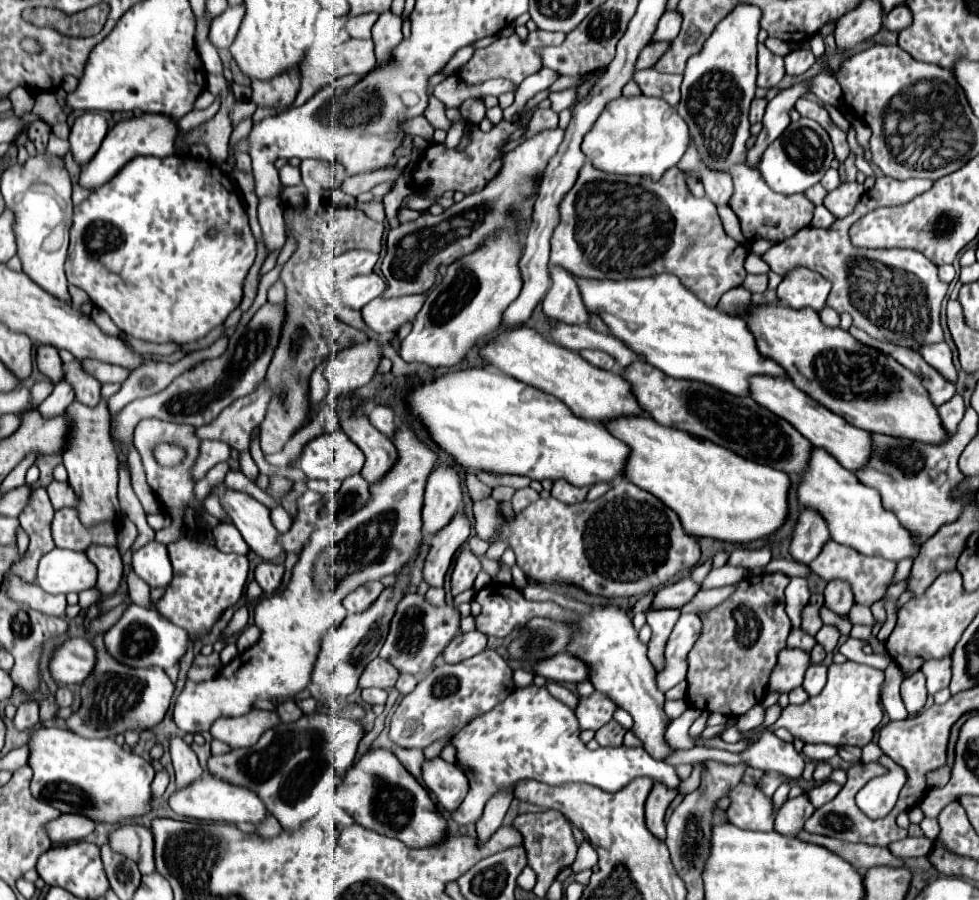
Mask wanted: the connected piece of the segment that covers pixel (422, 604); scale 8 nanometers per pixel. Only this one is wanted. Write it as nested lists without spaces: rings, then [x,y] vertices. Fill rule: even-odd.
[[[411,593],[403,597],[395,609],[395,615],[389,623],[389,635],[381,647],[381,659],[393,663],[401,673],[427,673],[457,631],[459,611],[455,605],[433,607],[425,601],[423,595]]]

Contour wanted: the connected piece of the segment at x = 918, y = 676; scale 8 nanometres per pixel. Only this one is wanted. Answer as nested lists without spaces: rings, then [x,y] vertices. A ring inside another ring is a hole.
[[[915,671],[909,677],[905,677],[901,685],[901,699],[909,715],[917,715],[923,709],[927,701],[927,689],[925,689],[925,675],[921,671]]]

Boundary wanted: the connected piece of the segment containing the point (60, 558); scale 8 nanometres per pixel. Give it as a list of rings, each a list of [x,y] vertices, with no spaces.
[[[53,549],[39,561],[37,585],[47,593],[81,593],[95,587],[97,567],[85,553]]]

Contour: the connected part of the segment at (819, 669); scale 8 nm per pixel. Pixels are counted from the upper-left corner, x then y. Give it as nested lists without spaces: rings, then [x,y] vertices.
[[[811,665],[807,669],[807,675],[805,675],[805,681],[803,681],[803,687],[805,691],[813,697],[813,695],[819,695],[821,689],[825,687],[827,683],[827,667],[825,665]]]

